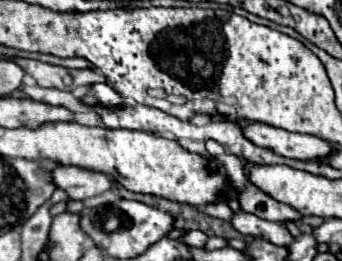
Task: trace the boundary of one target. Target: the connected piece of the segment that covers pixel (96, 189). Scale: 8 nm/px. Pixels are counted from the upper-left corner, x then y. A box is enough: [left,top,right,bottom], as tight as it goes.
[52,166,112,200]

